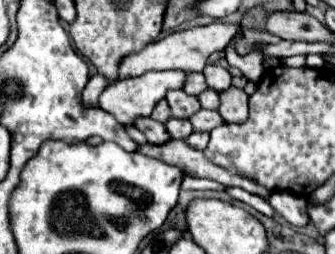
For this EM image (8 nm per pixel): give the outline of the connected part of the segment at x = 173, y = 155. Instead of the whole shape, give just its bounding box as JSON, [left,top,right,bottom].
[139,141,269,197]

